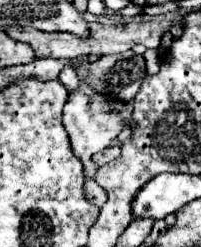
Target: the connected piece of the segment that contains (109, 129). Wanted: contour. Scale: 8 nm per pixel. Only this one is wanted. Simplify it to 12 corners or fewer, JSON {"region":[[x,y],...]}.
{"region":[[91,62],[75,72],[63,124],[85,178],[95,180],[95,152],[107,148],[133,120],[119,120],[127,106],[95,92]]}

